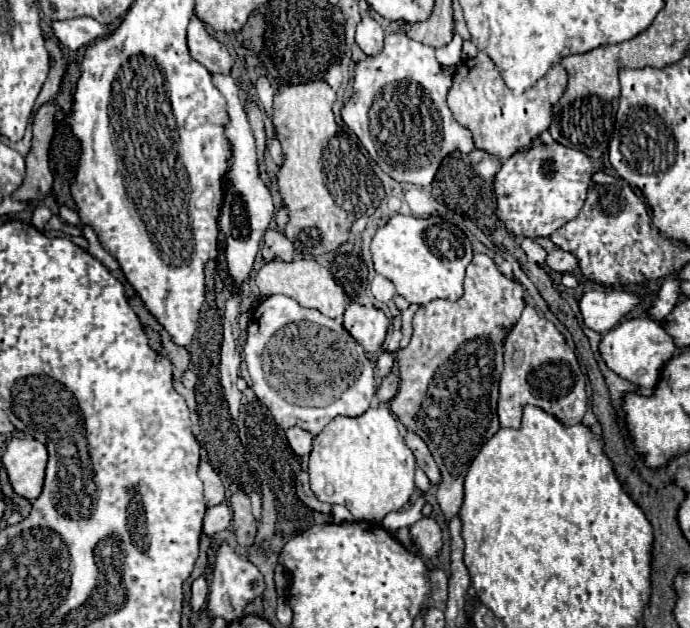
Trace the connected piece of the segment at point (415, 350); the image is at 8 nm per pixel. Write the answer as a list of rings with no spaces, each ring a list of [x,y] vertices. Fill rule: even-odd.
[[[475,254],[471,264],[467,266],[465,294],[455,302],[433,300],[425,306],[419,306],[413,318],[413,336],[409,346],[395,352],[395,362],[399,366],[399,390],[389,406],[405,428],[413,430],[425,440],[441,470],[437,502],[447,526],[459,514],[459,508],[463,504],[463,480],[469,462],[477,456],[477,450],[481,450],[481,446],[499,430],[497,392],[499,374],[503,370],[503,340],[517,324],[525,308],[523,294],[523,286],[517,280],[503,276],[497,270],[493,258],[489,258],[487,254]],[[443,364],[447,364],[447,372],[439,372]]]

